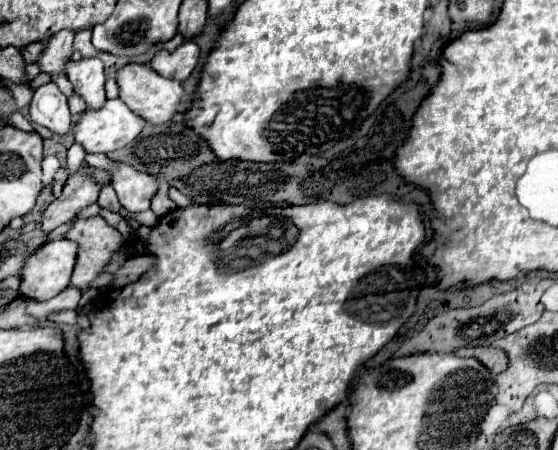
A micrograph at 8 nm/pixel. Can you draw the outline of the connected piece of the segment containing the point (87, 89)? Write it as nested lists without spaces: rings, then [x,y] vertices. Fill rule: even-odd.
[[[98,57],[78,59],[66,63],[66,75],[74,85],[74,91],[80,93],[86,101],[86,107],[100,107],[106,101],[104,95],[104,67]]]

